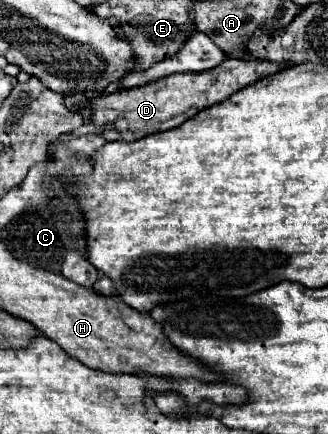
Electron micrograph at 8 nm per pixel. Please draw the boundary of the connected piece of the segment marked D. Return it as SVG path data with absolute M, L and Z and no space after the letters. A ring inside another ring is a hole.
M224 59L218 67L204 71L204 73L174 73L156 81L150 81L136 89L116 91L110 95L102 95L96 99L90 99L88 105L92 109L90 121L96 127L112 125L124 141L136 141L140 137L160 133L164 129L174 129L176 125L182 125L190 117L194 117L198 111L228 99L238 89L254 83L254 79L262 79L268 73L276 73L288 65L278 65L270 61L258 61L258 59Z

